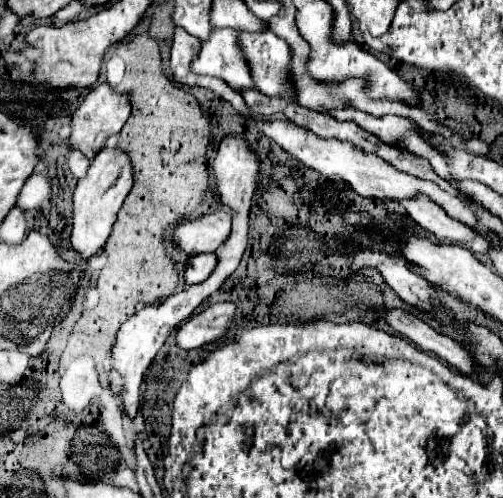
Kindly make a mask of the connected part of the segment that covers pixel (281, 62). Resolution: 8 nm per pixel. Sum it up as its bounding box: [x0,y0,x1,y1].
[238,32,294,98]

